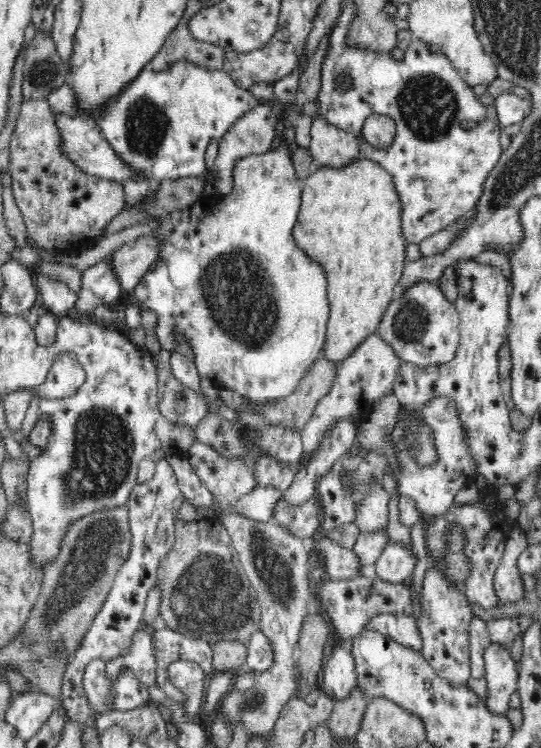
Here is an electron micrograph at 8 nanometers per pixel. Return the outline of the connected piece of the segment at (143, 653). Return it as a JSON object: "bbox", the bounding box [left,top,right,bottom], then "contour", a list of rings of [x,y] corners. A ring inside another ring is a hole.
{"bbox":[106,620,157,688],"contour":[[[140,620],[134,636],[131,636],[130,650],[124,656],[106,661],[106,677],[118,680],[123,670],[129,670],[146,688],[157,685],[157,659],[153,644],[155,628]]]}

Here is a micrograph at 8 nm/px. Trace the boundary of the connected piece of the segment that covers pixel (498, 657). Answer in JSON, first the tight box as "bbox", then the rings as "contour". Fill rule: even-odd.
{"bbox":[483,643,520,716],"contour":[[[491,643],[485,649],[485,680],[488,683],[488,694],[483,704],[494,716],[507,716],[510,697],[518,687],[520,665],[510,656],[510,647]]]}

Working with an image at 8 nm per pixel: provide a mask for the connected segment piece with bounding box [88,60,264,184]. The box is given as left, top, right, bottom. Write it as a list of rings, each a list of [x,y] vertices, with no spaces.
[[[179,60],[166,70],[154,71],[148,63],[122,95],[88,120],[100,126],[114,153],[142,179],[160,184],[198,176],[210,182],[205,163],[208,143],[219,140],[234,120],[258,103],[264,101],[236,86],[224,69],[208,70]]]

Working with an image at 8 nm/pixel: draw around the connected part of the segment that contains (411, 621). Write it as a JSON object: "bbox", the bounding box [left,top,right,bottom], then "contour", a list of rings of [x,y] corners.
{"bbox":[367,614,423,652],"contour":[[[413,614],[376,616],[368,622],[367,629],[376,630],[390,636],[395,642],[403,646],[421,652],[423,644],[421,632]]]}

